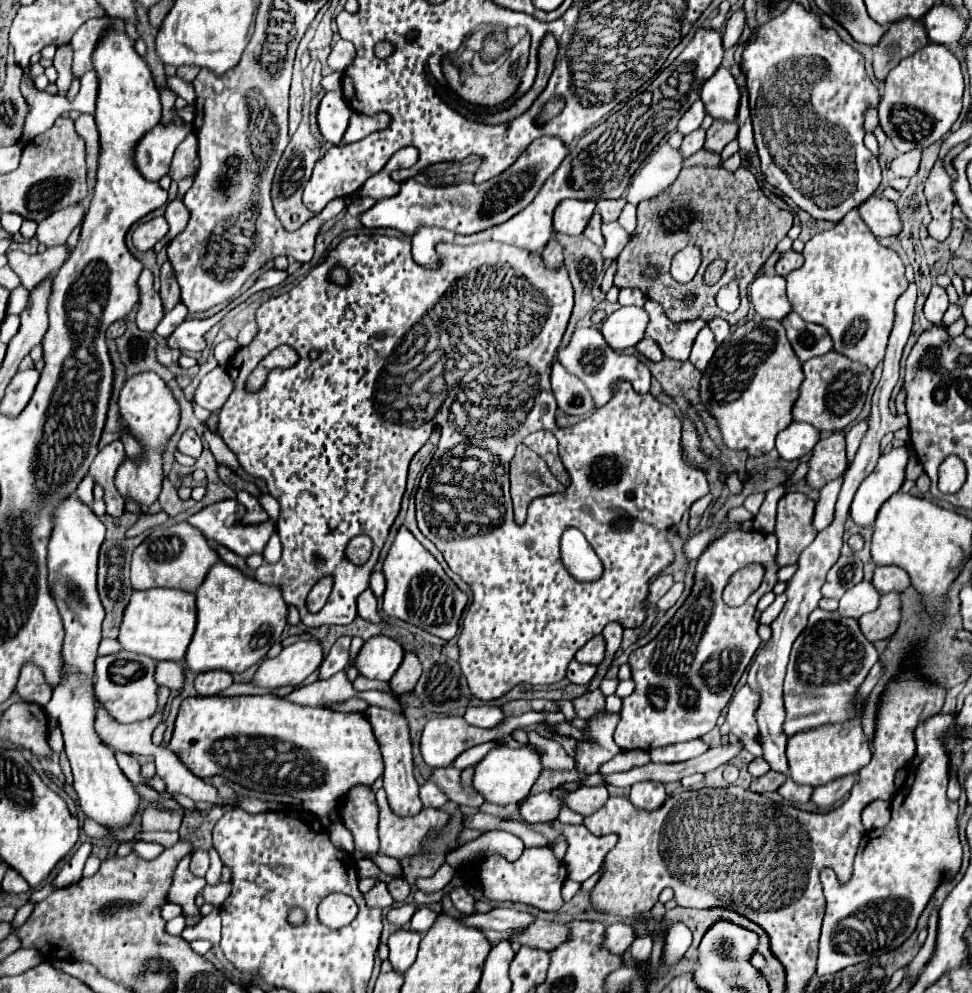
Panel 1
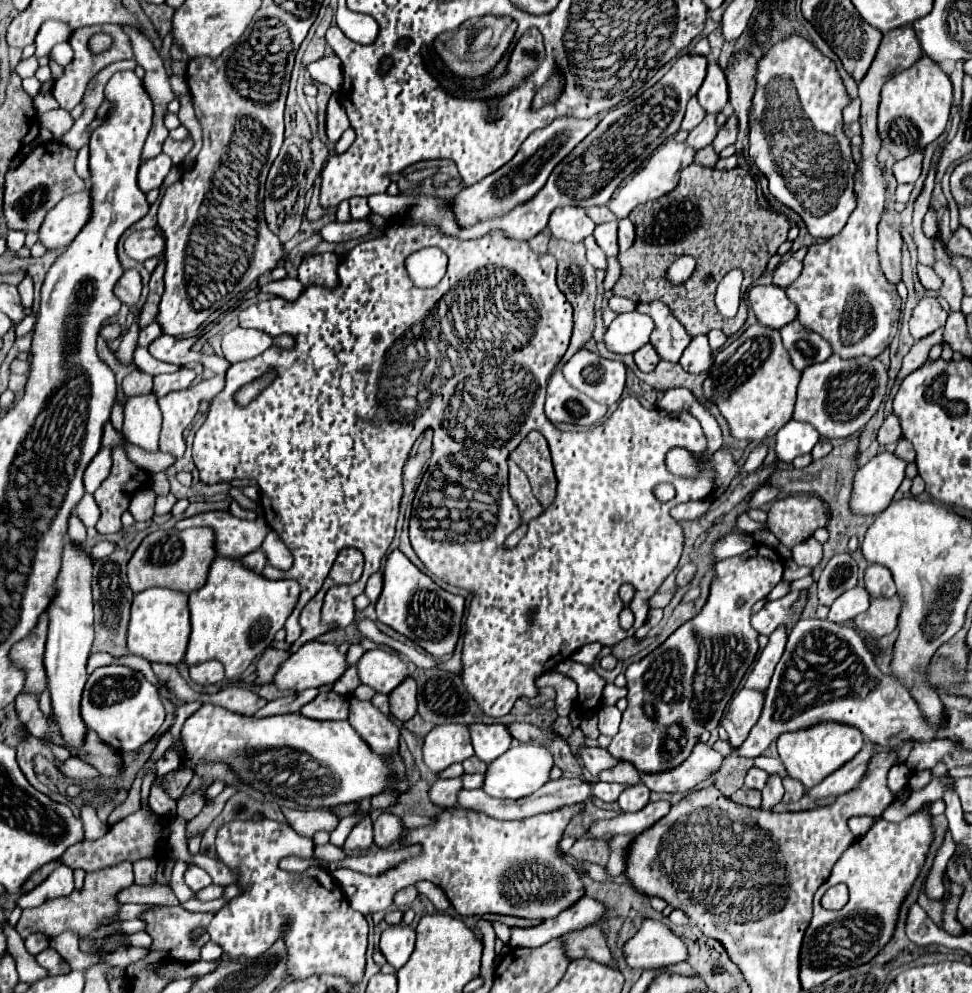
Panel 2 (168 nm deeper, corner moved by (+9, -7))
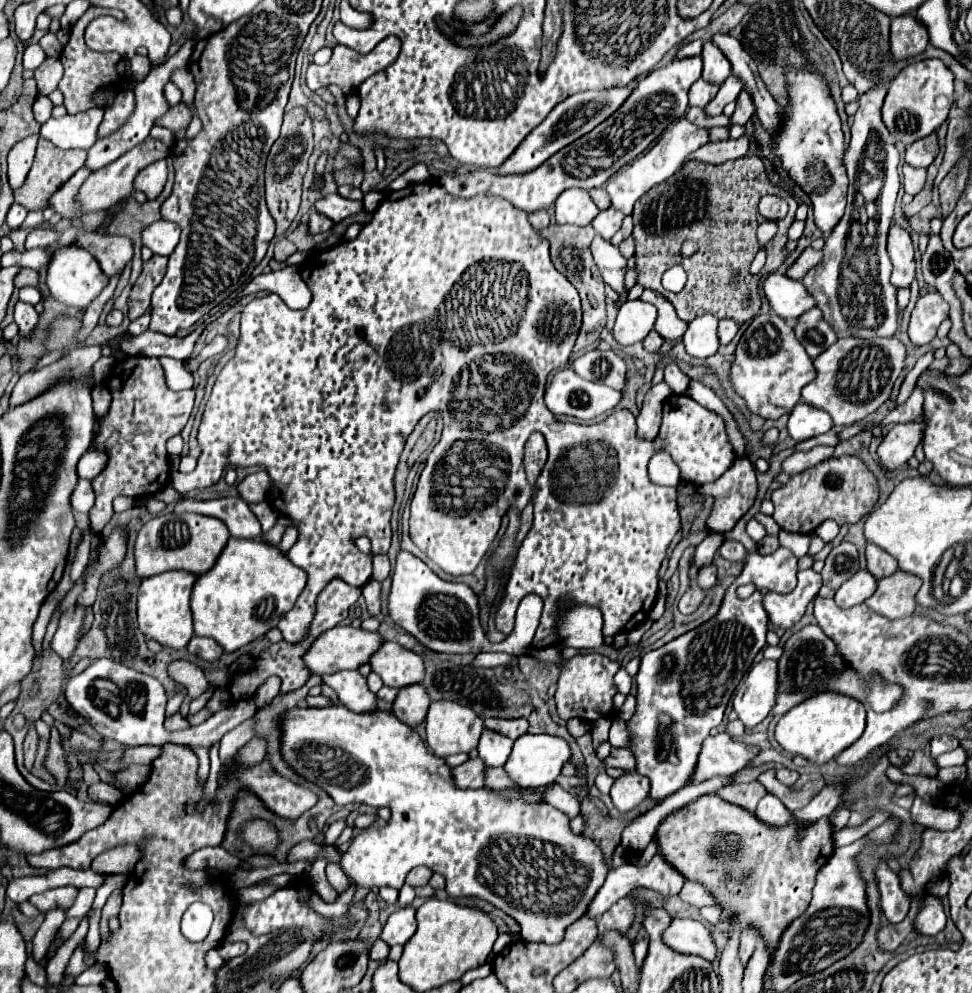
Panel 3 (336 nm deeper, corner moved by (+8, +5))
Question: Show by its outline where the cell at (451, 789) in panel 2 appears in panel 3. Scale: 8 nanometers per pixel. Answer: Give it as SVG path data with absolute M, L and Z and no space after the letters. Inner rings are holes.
M470 758L452 770L452 782L456 788L482 788L484 786L484 762L480 758Z

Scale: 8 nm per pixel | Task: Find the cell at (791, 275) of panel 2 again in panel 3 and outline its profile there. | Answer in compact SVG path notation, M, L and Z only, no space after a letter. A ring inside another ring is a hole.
M810 246L804 248L804 252L798 256L798 260L786 270L786 276L792 280L800 280L810 268L814 268L820 262L820 256L822 256L820 250L814 250Z

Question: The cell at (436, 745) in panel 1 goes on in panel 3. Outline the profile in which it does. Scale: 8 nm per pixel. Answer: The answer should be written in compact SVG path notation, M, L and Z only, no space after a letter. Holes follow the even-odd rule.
M440 700L432 702L426 716L426 744L438 758L476 748L484 720L468 706Z

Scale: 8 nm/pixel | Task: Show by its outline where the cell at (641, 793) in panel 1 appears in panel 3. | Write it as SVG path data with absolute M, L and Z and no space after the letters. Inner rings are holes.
M626 772L622 774L614 786L612 786L612 802L620 812L628 812L636 808L650 792L650 780L646 776L640 776L638 772Z

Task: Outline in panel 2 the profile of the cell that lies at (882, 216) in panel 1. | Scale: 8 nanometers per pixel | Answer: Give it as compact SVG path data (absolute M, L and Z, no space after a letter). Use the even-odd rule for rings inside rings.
M885 220L879 224L879 260L881 268L885 272L885 278L891 284L901 282L901 248L903 248L903 238L899 230Z

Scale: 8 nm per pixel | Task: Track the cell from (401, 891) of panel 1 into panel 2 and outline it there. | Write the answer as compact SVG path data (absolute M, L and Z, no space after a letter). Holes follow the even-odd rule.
M407 886L407 888L403 888L403 890L399 890L399 892L395 894L395 906L397 906L397 908L405 908L405 906L411 904L417 896L419 896L417 888L415 888L415 886Z

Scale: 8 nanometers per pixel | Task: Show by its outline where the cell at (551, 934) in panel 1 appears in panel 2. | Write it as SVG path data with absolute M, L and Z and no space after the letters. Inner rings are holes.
M589 926L585 930L571 932L565 938L565 950L569 958L591 958L603 962L611 968L617 968L617 960L613 958L605 934L599 926Z

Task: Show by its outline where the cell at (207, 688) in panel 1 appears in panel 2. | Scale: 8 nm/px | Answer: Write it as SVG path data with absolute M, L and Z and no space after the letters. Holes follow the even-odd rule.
M217 660L193 664L193 666L189 666L189 674L191 674L191 680L201 684L201 686L211 686L211 684L221 682L225 678L223 676L223 664L219 664Z

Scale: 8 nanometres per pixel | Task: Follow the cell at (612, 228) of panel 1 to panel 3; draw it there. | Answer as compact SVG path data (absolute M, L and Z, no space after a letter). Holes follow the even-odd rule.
M608 208L608 210L602 210L592 220L592 226L604 240L610 240L610 236L618 232L618 228L622 224L622 218L624 218L622 212L616 212L616 208Z

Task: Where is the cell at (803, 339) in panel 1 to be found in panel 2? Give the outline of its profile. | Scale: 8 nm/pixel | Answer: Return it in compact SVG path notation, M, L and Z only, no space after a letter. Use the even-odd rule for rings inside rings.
M799 320L781 328L781 338L791 354L793 366L803 370L815 362L825 362L831 356L831 346L819 336L799 324Z

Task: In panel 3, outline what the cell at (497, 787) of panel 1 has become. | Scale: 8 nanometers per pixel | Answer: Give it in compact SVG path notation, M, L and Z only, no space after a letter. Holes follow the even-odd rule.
M522 734L516 738L512 752L504 764L504 770L512 782L516 782L520 788L534 788L550 784L558 778L562 764L570 758L570 748L564 738L550 736L550 734Z

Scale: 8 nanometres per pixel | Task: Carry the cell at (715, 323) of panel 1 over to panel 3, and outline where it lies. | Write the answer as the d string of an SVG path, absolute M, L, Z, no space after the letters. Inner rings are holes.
M720 320L718 322L718 338L720 338L720 344L728 344L738 332L738 326L736 322L732 320Z

